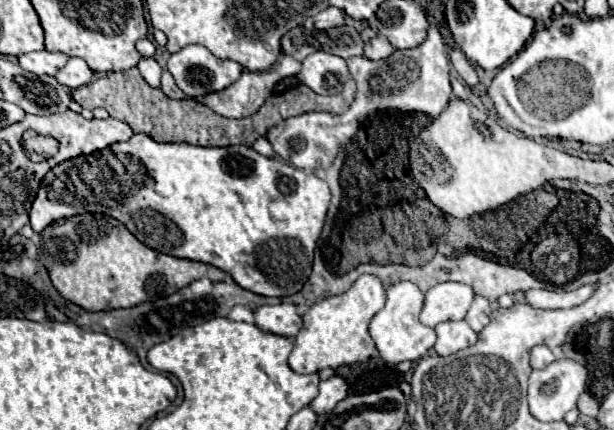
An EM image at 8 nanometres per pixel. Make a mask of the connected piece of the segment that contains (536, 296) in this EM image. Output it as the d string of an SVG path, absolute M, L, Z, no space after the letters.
M581 286L577 290L527 290L525 300L533 308L571 308L577 304L583 304L593 292L593 286Z

